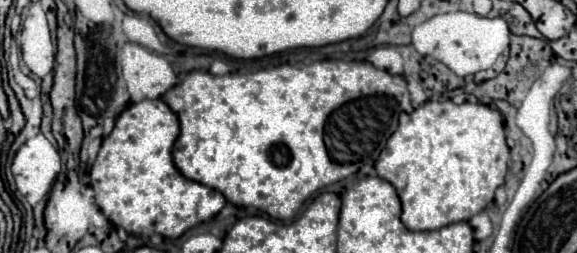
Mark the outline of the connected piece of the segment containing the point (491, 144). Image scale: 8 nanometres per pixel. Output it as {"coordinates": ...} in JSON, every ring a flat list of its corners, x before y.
{"coordinates":[[450,100,426,102,412,114,401,112,398,128,380,152,375,169,380,178,388,180,396,188,402,202,402,224,408,230,438,230,454,222,468,222,494,200,494,190,504,184,508,170,508,146,502,114,496,108,478,102,454,104]]}

